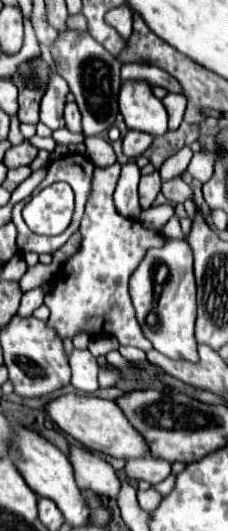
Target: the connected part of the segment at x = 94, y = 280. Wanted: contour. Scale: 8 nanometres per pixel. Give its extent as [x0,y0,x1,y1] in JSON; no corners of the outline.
[45,164,163,350]

